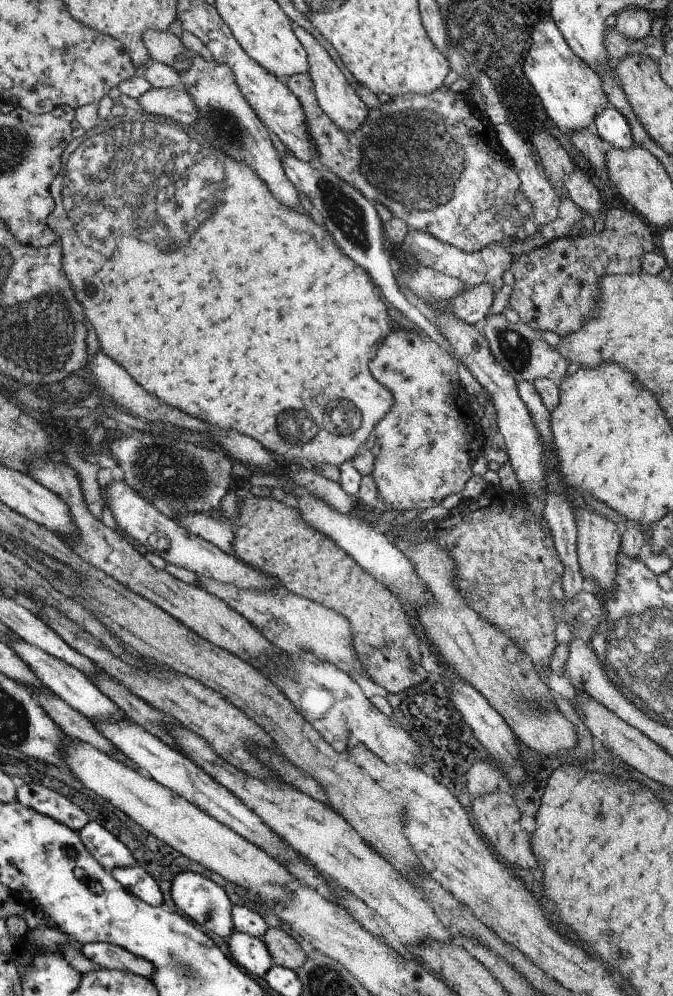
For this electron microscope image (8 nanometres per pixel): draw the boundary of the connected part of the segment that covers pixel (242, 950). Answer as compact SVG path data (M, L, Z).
M235 930L228 940L228 950L232 954L232 960L252 976L264 978L274 967L273 960L261 938Z

